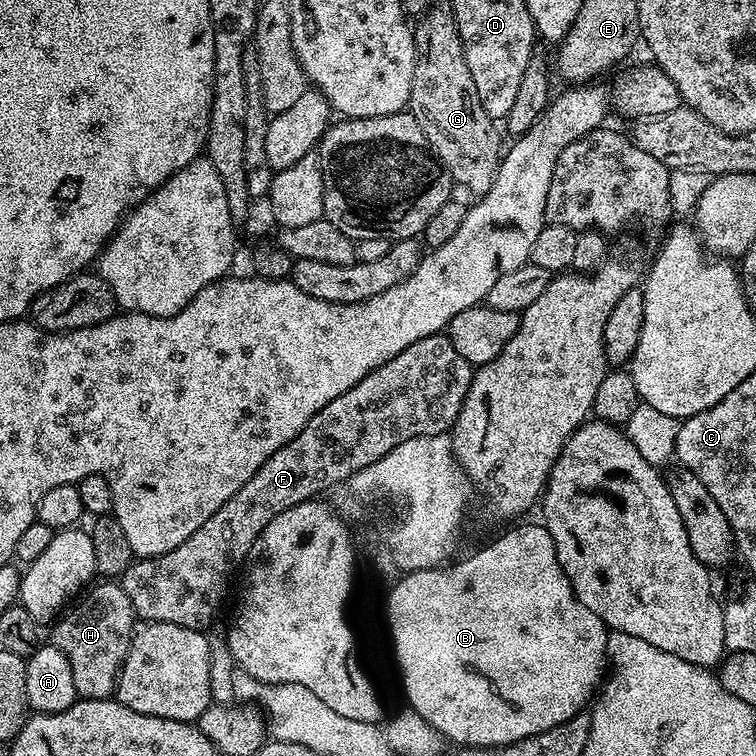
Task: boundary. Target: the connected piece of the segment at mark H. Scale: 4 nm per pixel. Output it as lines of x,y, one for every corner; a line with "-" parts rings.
97,583
83,597
85,600
81,604
73,603
51,625
50,643
62,650
66,658
70,658
74,690
77,697
85,700
106,700
115,693
116,679
120,676
120,667
132,645
132,633
138,620
130,606
130,598
126,598
126,590
122,590
119,583
100,583
104,584

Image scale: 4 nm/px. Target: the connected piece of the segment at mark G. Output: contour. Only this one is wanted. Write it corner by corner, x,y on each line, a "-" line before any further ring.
451,7
428,8
415,21
414,35
416,61
407,111
412,113
418,126
422,126
437,160
443,164
453,181
475,194
488,192
500,168
502,132
497,121
486,114
486,110
482,110
482,102
478,102
478,90
474,90
470,66
466,66
462,38

